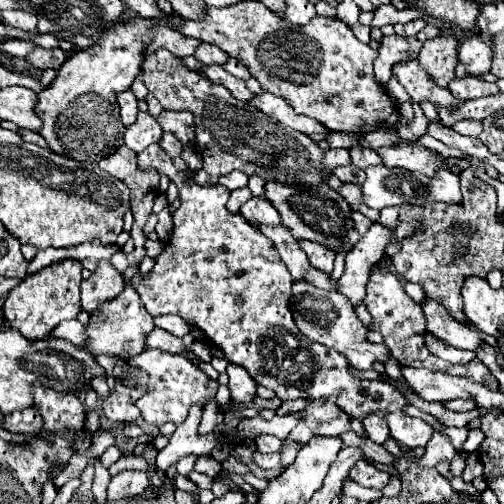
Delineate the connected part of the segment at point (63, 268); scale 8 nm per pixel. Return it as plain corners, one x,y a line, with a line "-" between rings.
61,260
55,262
47,268
43,268
41,272
27,276
21,280
21,284
17,288
13,288
3,304
3,320
7,326
19,330
27,340
45,340
49,338
49,334
59,326
61,320
69,320
75,318
81,310
81,302
79,302
79,284
81,284
81,270
83,266
77,260

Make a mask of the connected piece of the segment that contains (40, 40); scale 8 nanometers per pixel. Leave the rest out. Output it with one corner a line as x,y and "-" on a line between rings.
49,33
38,34
33,40
35,45
39,45
39,46
46,48
46,49
58,47
60,41
61,41
60,39
52,36

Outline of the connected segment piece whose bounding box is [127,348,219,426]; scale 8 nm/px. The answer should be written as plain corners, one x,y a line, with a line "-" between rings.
147,348
139,356
129,358
127,364
131,368
139,368
139,370
147,372
147,376
149,376
145,394
135,402
137,408
141,410
143,420
149,422
149,424
163,426
167,422
173,422
175,426
179,426
189,416
189,408
193,404
197,404
197,402
207,404
207,402
215,400
219,382
211,380
205,372
201,372
195,364
191,364
187,358
183,358
179,354
171,354
171,352

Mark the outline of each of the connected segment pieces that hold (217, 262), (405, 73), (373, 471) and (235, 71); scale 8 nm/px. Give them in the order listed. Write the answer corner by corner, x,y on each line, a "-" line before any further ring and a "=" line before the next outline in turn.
151,144
137,154
137,166
141,170
157,170
159,174
169,176
169,180
177,186
181,196
181,206
173,214
175,230
169,242
165,244
163,252
157,256
155,268
145,278
135,274
131,282
151,316
177,314
189,326
201,328
207,340
217,348
221,348
231,364
243,366
259,386
271,388
281,400
297,400
297,398
321,400
335,394
337,406
349,416
359,420
363,420
373,412
379,416
405,412
409,400
399,388
383,380
367,382
353,378
349,374
349,362
343,354
309,340
305,334
297,330
289,304
293,278
289,276
285,264
281,264
281,258
277,256
277,250
273,248
271,240
261,236
257,228
251,228
251,224
245,222
241,214
231,214
225,208
225,202
229,200
229,190
225,186
215,184
209,188
201,188
191,178
189,172
179,172
173,166
171,158
157,144
=
419,62
395,64
393,76
405,86
407,94
415,102
427,100
427,102
433,102
437,106
447,106
447,108
461,104
461,100
457,100
449,90
437,88
437,84
433,84
433,80
429,80
429,76
425,76
425,70
419,66
=
360,460
355,465
353,470
349,472
349,478
365,488
373,488
373,490
383,490
389,480
391,480
391,474
389,472
383,472
383,470
377,470
373,463
366,460
=
227,56
227,62
223,64
223,68
225,68
229,74
233,74
235,78
241,78
241,80
249,80
249,78
251,78
249,68
247,68
241,60
237,60
237,58
233,58
233,56

